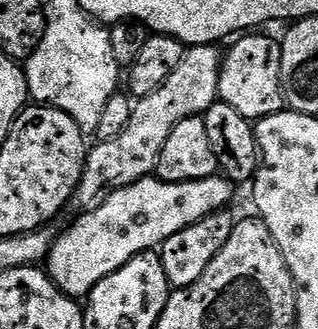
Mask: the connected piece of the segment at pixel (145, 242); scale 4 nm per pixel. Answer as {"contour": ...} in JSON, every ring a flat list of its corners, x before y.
{"contour":[[218,174,211,178,203,178,195,182,167,182,157,179,156,175,145,176,126,188,117,192,110,192,97,208,90,208,80,213,74,224,69,224,60,233,56,233,53,245,47,257,47,271,49,277,57,284,61,292,74,298,88,297,92,290,103,278,115,274,131,258,141,252,151,252,160,249,163,241,171,238,171,234,179,234,179,230,187,230,187,226,195,226,199,218,207,218,207,214,226,211,233,200,235,185,233,181]]}

